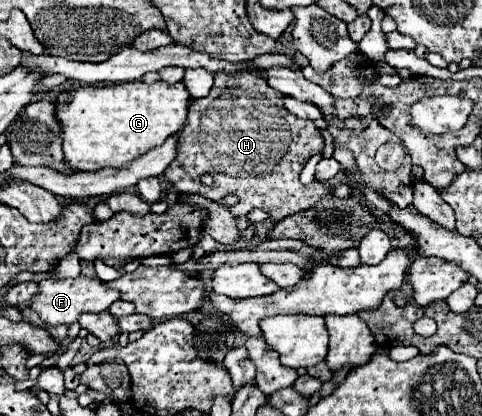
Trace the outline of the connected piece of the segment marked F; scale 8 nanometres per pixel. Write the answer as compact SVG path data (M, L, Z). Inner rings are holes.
M79 275L77 279L45 279L39 281L39 293L31 299L31 309L39 313L41 321L49 327L55 325L71 325L77 321L81 313L101 313L111 307L113 301L119 299L119 291L109 289L99 281L99 277L85 277Z

